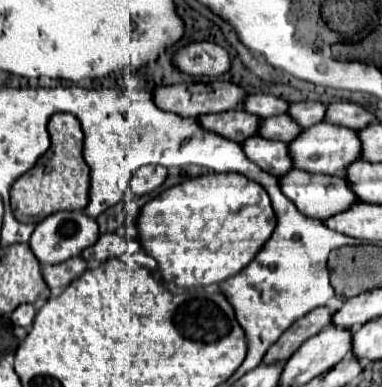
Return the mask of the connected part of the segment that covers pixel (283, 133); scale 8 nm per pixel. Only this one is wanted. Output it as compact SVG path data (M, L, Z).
M287 114L283 116L273 116L273 118L265 118L261 120L261 136L269 138L269 140L281 140L281 142L293 142L293 138L297 138L297 134L301 134L301 126L297 126L297 122L293 122Z

